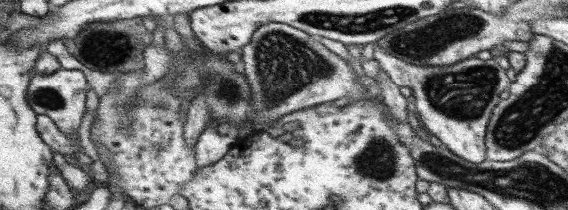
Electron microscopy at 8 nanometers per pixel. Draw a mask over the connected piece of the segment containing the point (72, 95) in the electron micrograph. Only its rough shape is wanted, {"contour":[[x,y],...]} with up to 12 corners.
{"contour":[[81,69],[34,74],[29,103],[69,135],[83,127],[89,79]]}

